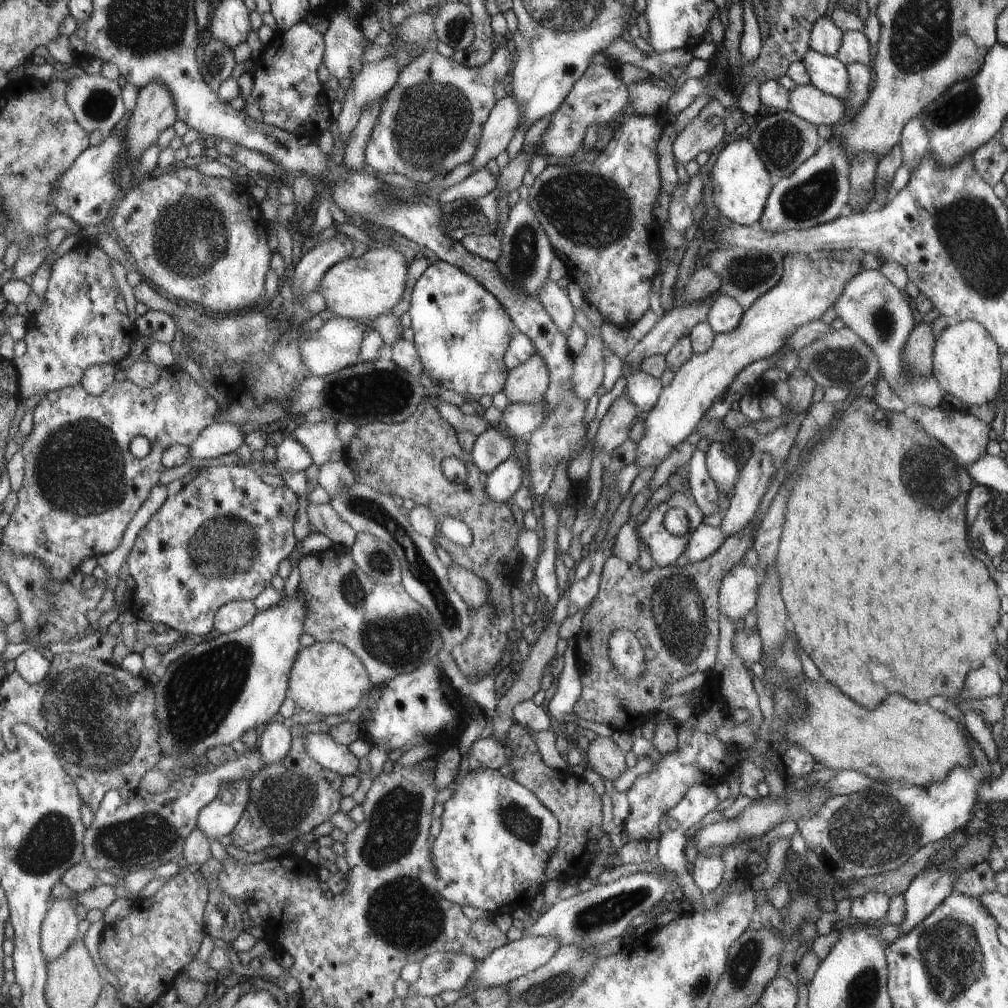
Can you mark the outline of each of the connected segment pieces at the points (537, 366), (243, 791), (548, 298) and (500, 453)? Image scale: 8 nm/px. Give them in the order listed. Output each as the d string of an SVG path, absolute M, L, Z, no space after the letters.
M535 352L526 361L508 369L502 392L507 403L536 403L542 400L548 382L548 369Z
M244 779L237 784L237 788L232 786L233 798L230 802L225 802L219 796L203 807L198 816L197 827L211 836L213 840L225 834L231 836L232 830L247 810L251 798L250 782L252 780Z
M547 278L538 288L536 297L540 299L544 309L551 315L561 332L567 336L569 326L573 321L573 306L567 299L567 294L559 288L555 281Z
M489 426L476 436L470 457L479 469L488 474L513 454L513 441L513 437L507 438L496 426Z

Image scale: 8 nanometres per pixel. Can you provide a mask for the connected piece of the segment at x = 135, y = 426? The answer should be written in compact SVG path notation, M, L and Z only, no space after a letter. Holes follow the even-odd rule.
M174 366L162 368L160 379L157 380L151 388L140 387L137 383L127 378L122 382L116 380L111 385L111 388L108 388L100 395L89 394L82 383L51 391L35 406L33 412L33 428L21 446L25 464L23 483L22 487L17 492L19 498L18 503L11 514L8 525L3 530L1 542L11 547L14 551L25 553L26 555L33 555L45 561L53 571L54 579L56 580L56 584L48 587L48 591L57 594L58 584L61 583L63 589L64 582L68 580L68 576L79 569L79 564L81 564L85 558L97 558L99 555L113 554L113 551L120 547L129 523L136 517L136 514L140 512L144 502L150 497L149 493L159 482L163 470L167 469L162 461L165 451L170 446L176 445L177 443L187 445L188 447L191 446L197 438L200 437L200 434L204 432L204 429L207 429L209 425L214 423L213 416L219 412L220 409L217 400L215 400L213 396L209 396L207 390L201 388L201 386L193 380L191 374L188 374L185 370L175 369ZM137 436L145 436L151 444L149 454L145 455L143 458L136 458L131 454L131 450L129 450L129 444L131 444Z

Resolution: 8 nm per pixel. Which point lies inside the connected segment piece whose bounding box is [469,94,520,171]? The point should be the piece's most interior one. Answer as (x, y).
(504, 118)

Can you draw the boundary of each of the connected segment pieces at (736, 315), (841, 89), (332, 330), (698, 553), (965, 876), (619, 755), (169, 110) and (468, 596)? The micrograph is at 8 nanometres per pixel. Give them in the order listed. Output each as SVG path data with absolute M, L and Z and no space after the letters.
M719 295L712 305L706 316L706 322L716 335L717 333L726 333L733 330L738 322L742 319L745 312L738 302L727 295Z
M807 50L800 60L808 71L809 83L841 100L848 93L846 65L837 58Z
M331 317L318 331L304 333L300 337L300 345L304 361L312 370L313 375L330 375L339 372L341 369L353 365L359 354L363 333L372 329L366 323L367 319L350 319Z
M701 522L690 534L690 540L682 554L690 562L703 560L724 544L725 537L726 534L719 527L710 527Z
M988 861L969 866L956 875L952 890L955 889L966 897L975 898L981 893L995 891L996 884L993 881L993 874Z
M596 736L595 740L589 742L583 755L587 767L596 772L601 779L609 780L611 784L625 770L623 752L615 746L611 736Z
M152 82L141 88L126 130L127 155L140 158L151 144L159 140L161 132L177 120L176 100L166 84Z
M455 563L448 566L446 575L451 588L469 609L476 609L484 603L488 593L488 586L484 580Z

